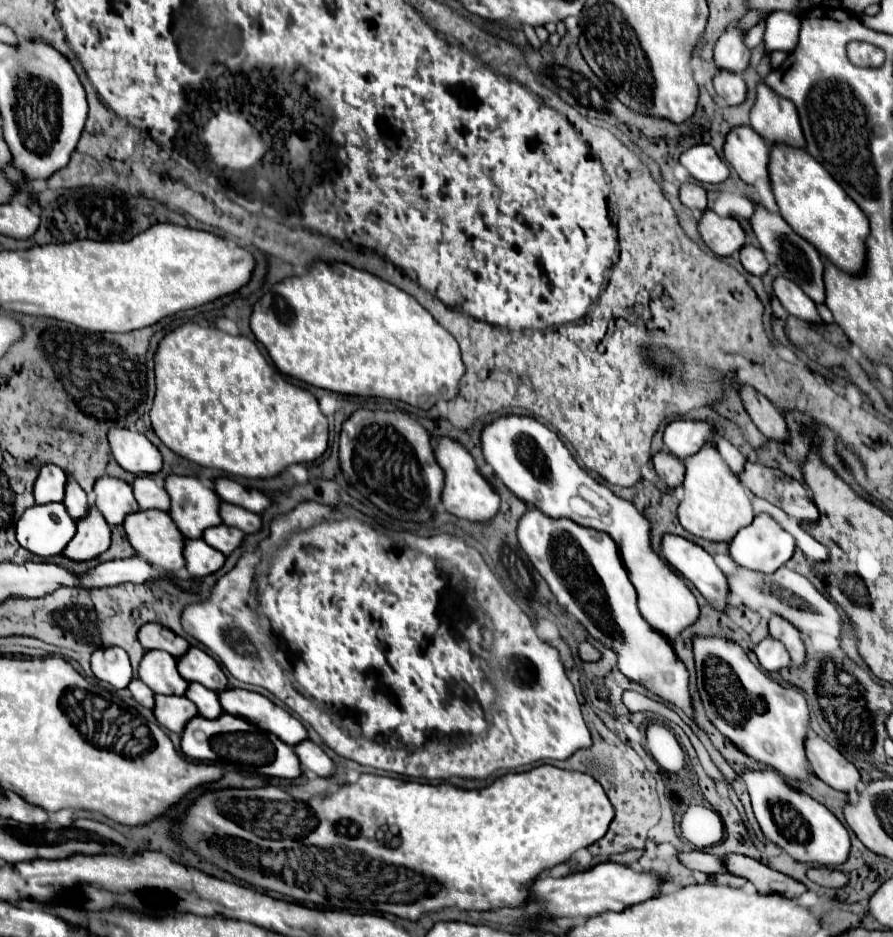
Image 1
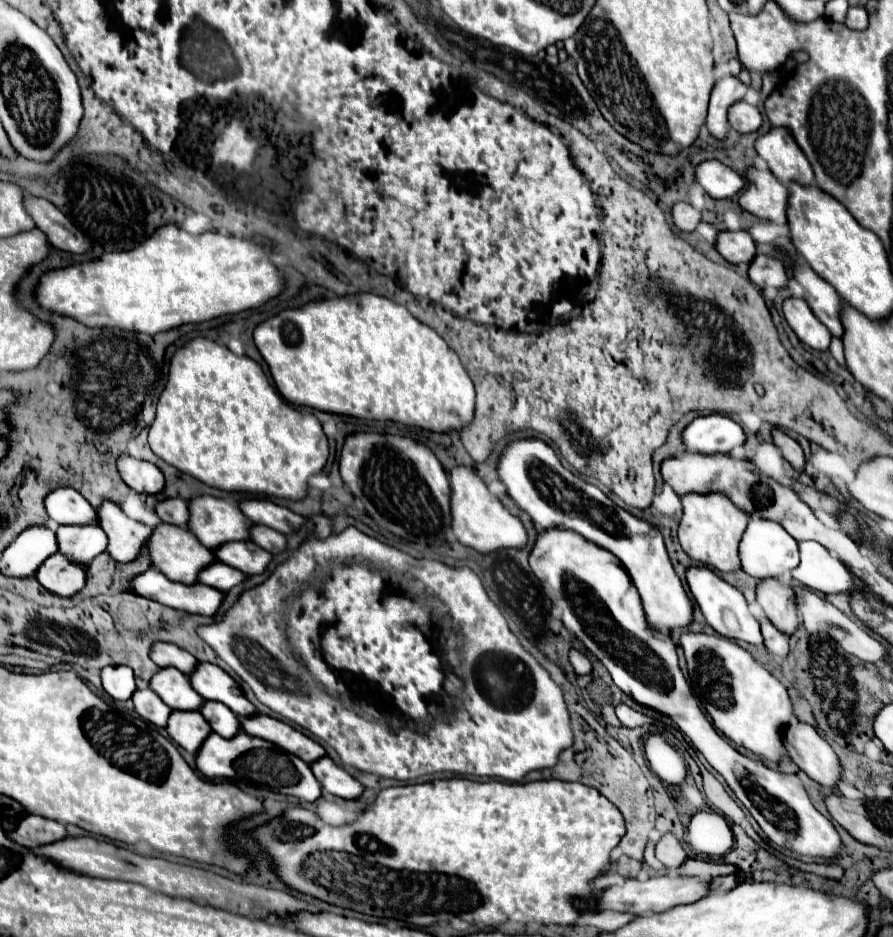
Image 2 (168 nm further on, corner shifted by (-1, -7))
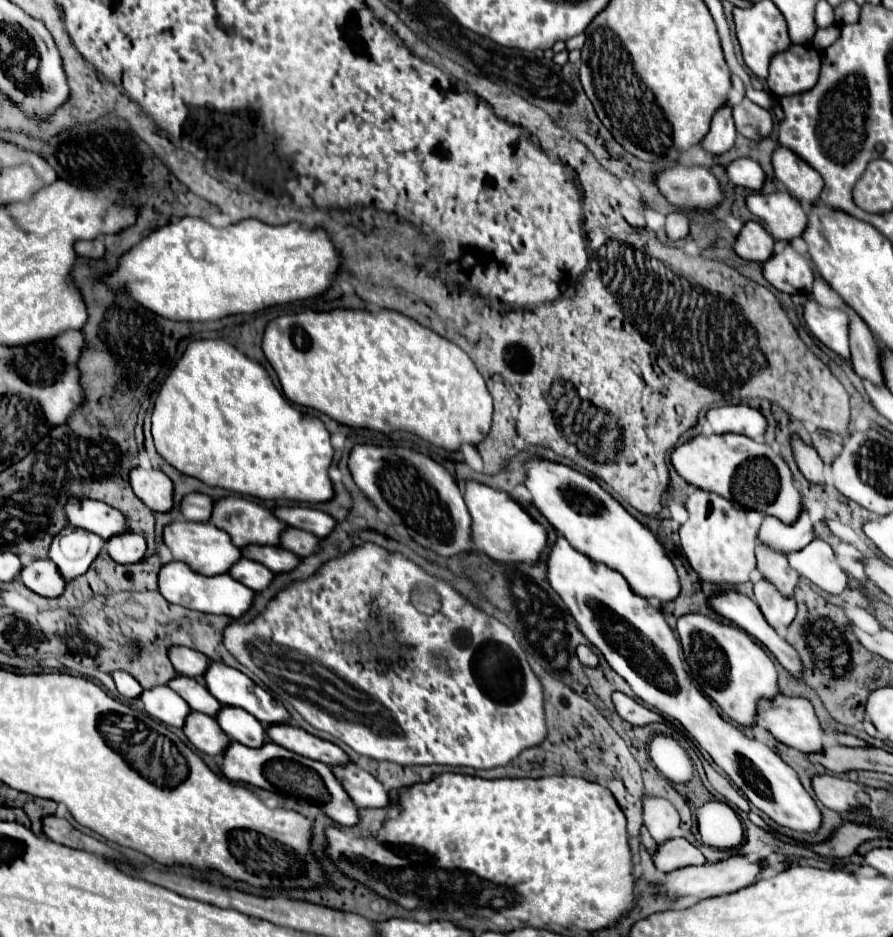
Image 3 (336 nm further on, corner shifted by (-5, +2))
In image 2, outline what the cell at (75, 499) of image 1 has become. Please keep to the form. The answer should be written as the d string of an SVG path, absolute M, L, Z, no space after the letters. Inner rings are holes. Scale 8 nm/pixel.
M100 524L92 526L58 526L58 546L64 556L78 564L90 564L92 558L106 550L106 534Z

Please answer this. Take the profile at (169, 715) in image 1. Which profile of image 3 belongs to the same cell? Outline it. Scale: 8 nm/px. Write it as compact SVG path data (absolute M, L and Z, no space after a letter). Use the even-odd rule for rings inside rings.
M190 713L184 725L184 735L188 741L202 753L208 755L224 755L228 745L232 743L212 717L204 717L200 713Z

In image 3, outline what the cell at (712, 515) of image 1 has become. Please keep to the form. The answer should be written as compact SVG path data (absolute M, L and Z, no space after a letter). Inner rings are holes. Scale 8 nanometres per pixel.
M696 489L688 501L688 521L680 527L680 545L690 567L700 575L702 581L712 585L742 585L750 581L756 569L756 531L748 525L746 513L736 509L730 501L716 493Z

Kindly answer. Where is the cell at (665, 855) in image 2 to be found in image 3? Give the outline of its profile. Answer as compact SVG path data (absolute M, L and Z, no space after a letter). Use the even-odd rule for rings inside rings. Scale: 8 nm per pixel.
M646 795L642 801L642 817L644 827L650 831L658 845L672 839L676 835L676 829L680 829L680 817L674 805L662 797Z

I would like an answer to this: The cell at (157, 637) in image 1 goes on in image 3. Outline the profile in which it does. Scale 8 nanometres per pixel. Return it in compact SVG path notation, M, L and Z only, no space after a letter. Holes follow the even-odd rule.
M170 647L168 651L174 669L186 677L202 677L210 665L208 657L188 647Z

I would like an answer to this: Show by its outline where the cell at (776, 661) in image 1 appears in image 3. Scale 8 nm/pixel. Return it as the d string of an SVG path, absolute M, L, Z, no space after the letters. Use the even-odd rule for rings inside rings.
M758 579L754 583L754 597L758 601L760 611L772 627L788 627L796 617L796 601L794 597L782 597L782 593L768 583L766 579Z

